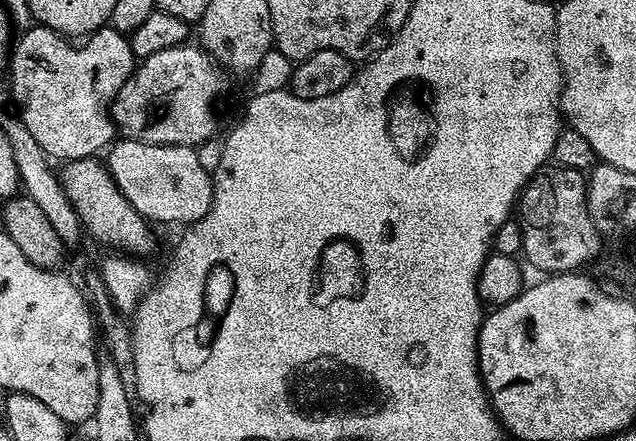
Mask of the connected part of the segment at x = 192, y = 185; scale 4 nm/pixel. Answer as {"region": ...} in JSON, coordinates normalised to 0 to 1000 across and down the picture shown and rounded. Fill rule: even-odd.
{"region":[[[184,315],[168,338],[167,379],[186,431],[201,451],[204,467],[234,503],[252,508],[308,508],[333,472],[333,404],[329,383],[321,383],[307,333],[294,336],[278,327],[231,327],[222,317]]]}

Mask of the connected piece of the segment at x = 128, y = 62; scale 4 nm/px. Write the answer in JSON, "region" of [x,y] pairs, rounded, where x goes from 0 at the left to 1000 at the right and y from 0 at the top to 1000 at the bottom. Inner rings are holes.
{"region":[[[68,59],[46,61],[33,77],[31,93],[24,93],[16,118],[19,218],[31,243],[28,270],[38,279],[41,295],[47,295],[53,322],[60,322],[60,331],[66,331],[69,347],[83,365],[137,363],[162,347],[186,308],[176,272],[176,236],[195,188],[208,175],[217,143],[203,84],[175,59],[157,63],[124,95],[115,95],[108,84]]]}

